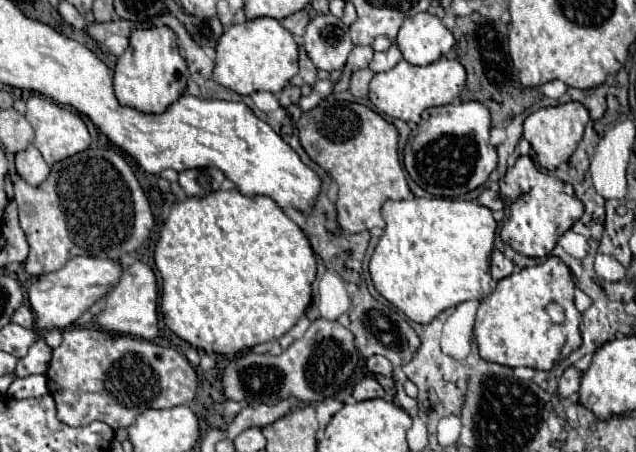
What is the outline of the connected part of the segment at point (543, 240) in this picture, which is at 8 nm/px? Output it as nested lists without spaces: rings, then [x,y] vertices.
[[[519,156],[515,166],[499,182],[501,196],[507,206],[507,218],[501,228],[501,240],[515,252],[529,258],[545,258],[555,248],[561,234],[565,234],[583,214],[583,204],[565,192],[565,184],[555,176],[543,174],[535,168],[529,156]]]

